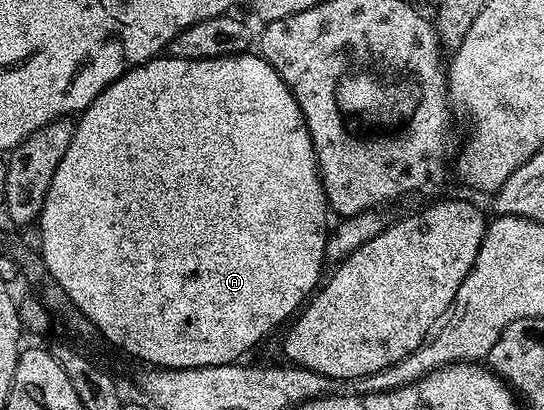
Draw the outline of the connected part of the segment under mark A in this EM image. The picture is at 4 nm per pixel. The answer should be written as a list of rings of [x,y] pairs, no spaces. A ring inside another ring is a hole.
[[[258,53],[225,55],[218,56],[216,59],[205,60],[181,60],[168,54],[166,57],[156,57],[147,63],[131,67],[121,77],[117,77],[117,81],[109,84],[78,116],[73,141],[69,141],[69,149],[65,149],[65,157],[61,157],[61,165],[57,165],[57,171],[53,173],[53,177],[49,181],[49,191],[45,193],[45,205],[39,214],[37,228],[39,227],[39,239],[43,242],[41,254],[49,273],[53,275],[62,289],[65,289],[65,293],[69,295],[73,304],[77,305],[77,309],[85,317],[89,317],[89,320],[99,330],[100,336],[104,340],[107,338],[113,346],[120,347],[125,354],[132,355],[133,358],[140,359],[143,363],[151,363],[147,365],[152,368],[174,369],[176,367],[225,365],[242,360],[246,351],[253,350],[274,327],[281,326],[280,328],[282,328],[306,304],[316,288],[320,286],[321,276],[324,274],[323,263],[325,264],[329,234],[327,215],[329,216],[327,194],[323,191],[323,180],[319,177],[319,164],[315,162],[315,150],[307,122],[303,120],[303,114],[289,89],[289,85],[285,85],[285,81],[281,81],[277,69],[273,69],[273,65],[269,65],[269,61],[265,61],[262,55]]]

